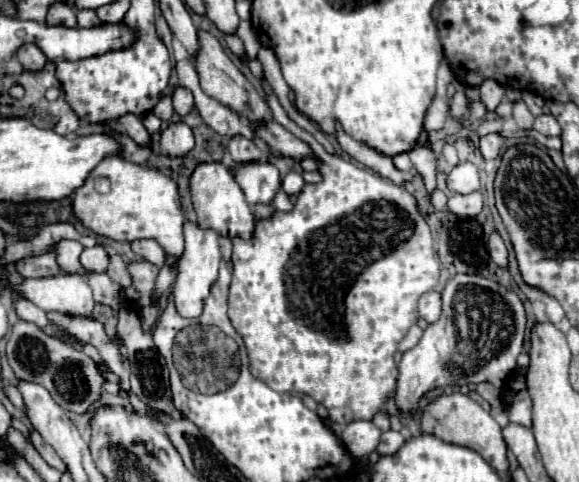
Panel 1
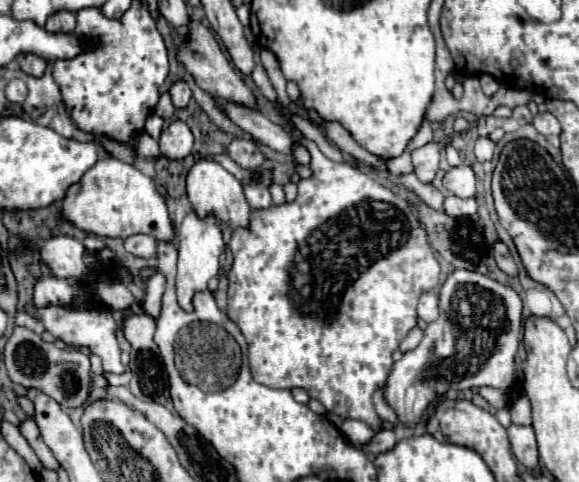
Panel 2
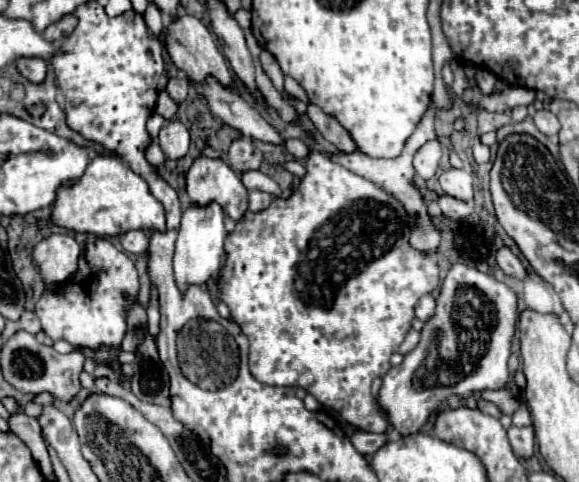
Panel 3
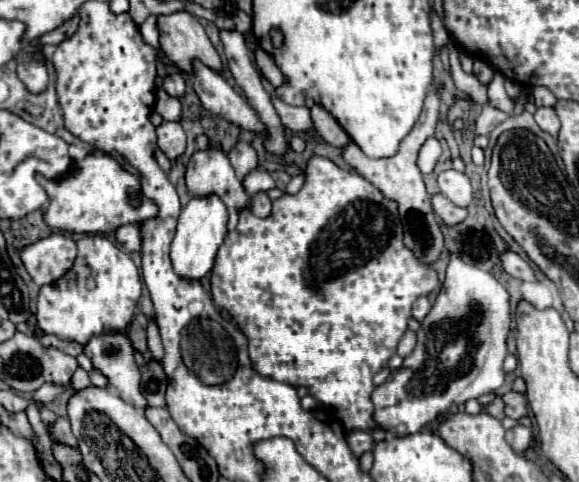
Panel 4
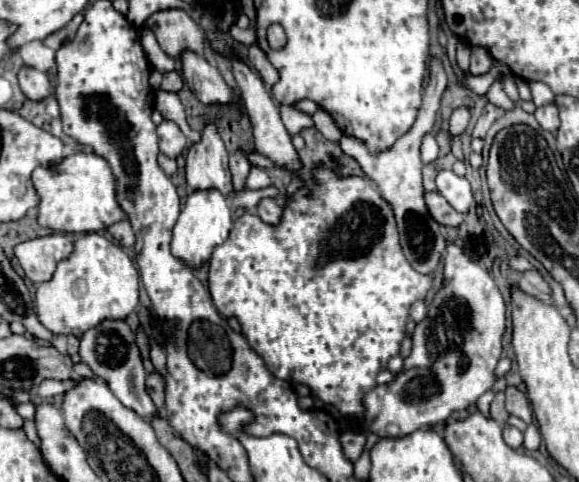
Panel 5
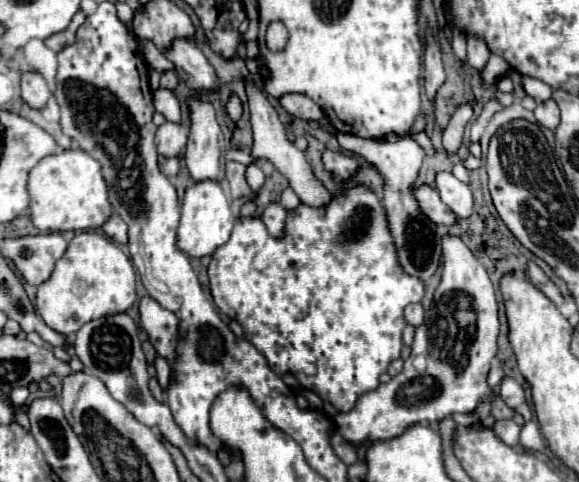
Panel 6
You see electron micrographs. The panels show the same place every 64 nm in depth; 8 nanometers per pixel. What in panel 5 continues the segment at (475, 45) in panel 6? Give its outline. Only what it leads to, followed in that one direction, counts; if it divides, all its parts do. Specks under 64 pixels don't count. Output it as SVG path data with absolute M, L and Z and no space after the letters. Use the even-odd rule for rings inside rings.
M470 46L470 50L472 50L472 56L470 56L470 70L468 72L474 74L474 76L476 74L486 74L492 66L490 52L482 46Z

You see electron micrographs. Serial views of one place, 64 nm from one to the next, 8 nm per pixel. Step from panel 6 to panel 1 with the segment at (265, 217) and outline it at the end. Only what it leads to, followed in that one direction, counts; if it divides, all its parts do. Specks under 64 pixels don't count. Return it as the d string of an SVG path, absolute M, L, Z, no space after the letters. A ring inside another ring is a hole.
M254 162L246 166L236 166L234 168L234 178L240 184L246 202L250 206L256 204L270 204L274 194L280 188L280 176L276 166L270 162Z

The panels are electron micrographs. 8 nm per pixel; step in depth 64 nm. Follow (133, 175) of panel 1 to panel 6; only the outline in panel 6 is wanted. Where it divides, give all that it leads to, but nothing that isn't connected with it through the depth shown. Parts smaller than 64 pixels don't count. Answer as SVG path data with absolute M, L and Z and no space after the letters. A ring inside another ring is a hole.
M68 148L60 154L52 154L40 160L28 174L28 194L30 220L42 232L78 232L100 228L112 214L100 166L80 148Z

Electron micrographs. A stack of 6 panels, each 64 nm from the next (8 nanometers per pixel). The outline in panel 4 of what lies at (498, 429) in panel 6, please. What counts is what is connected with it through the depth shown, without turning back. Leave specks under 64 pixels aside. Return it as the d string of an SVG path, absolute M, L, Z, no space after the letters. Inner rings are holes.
M514 426L514 428L506 430L506 442L508 442L518 454L522 454L524 450L528 450L530 438L532 438L532 430L526 428L526 426Z

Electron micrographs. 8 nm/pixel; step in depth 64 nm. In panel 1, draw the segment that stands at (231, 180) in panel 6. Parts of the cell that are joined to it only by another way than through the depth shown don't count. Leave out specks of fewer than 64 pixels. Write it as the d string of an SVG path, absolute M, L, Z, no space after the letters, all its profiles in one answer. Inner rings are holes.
M234 136L228 144L228 152L236 164L250 164L250 162L260 162L262 152L254 146L252 140L246 140L242 136Z

